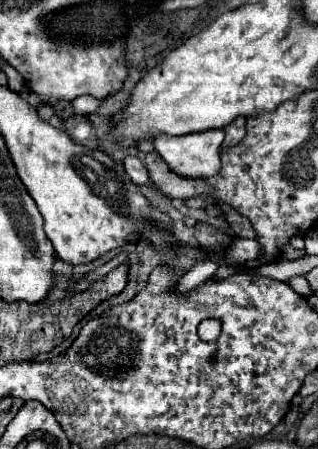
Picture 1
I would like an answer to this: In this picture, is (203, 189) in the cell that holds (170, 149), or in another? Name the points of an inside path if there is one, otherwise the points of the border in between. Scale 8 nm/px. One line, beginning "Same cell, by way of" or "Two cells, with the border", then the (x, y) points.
Two cells, with the border (155, 152), (157, 152), (161, 156), (161, 159), (163, 159), (163, 161), (167, 163), (169, 169), (174, 174), (180, 175), (180, 178), (207, 180)

